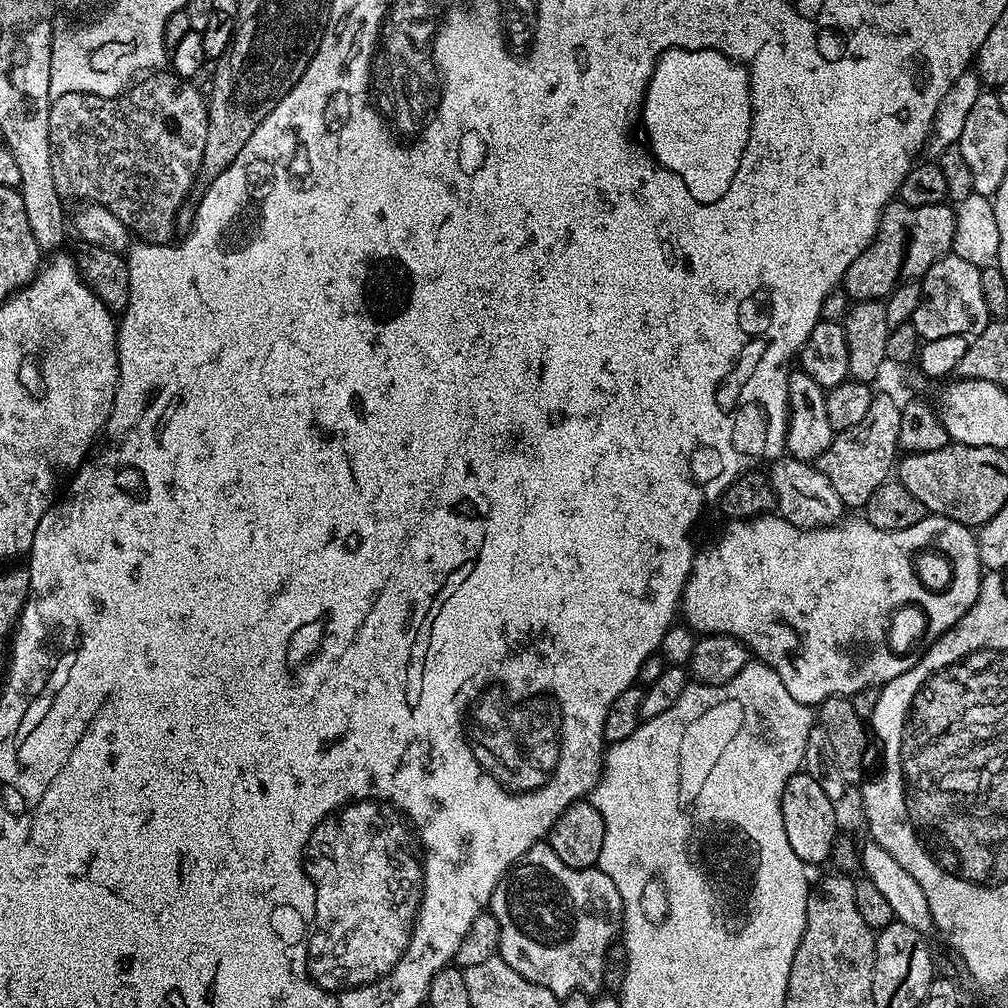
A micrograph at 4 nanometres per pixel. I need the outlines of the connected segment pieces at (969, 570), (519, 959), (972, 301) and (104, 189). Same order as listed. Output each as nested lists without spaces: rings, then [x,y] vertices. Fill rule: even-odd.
[[[765,514],[763,516],[753,516],[751,518],[725,523],[724,533],[713,544],[706,545],[701,552],[699,549],[692,557],[692,573],[688,576],[688,581],[684,587],[684,594],[680,598],[679,611],[682,613],[683,623],[690,627],[696,634],[732,636],[735,640],[740,640],[759,663],[770,666],[770,670],[774,670],[774,674],[778,674],[778,678],[782,678],[786,690],[790,690],[790,695],[793,698],[798,698],[798,702],[809,706],[818,706],[823,700],[831,696],[846,696],[850,698],[858,690],[880,688],[883,685],[889,684],[891,680],[901,676],[910,663],[907,655],[892,652],[890,646],[887,644],[886,630],[889,625],[889,617],[905,604],[918,602],[927,616],[927,631],[929,633],[939,634],[947,632],[949,628],[955,626],[967,614],[969,606],[973,604],[980,593],[982,565],[976,546],[976,537],[969,525],[963,524],[962,522],[954,522],[954,518],[941,517],[939,520],[927,521],[922,529],[916,524],[914,526],[906,526],[906,530],[894,530],[893,532],[878,530],[878,526],[874,526],[866,518],[859,518],[860,520],[848,519],[841,519],[831,526],[822,528],[802,529],[796,528],[789,520],[784,519],[779,514]],[[921,544],[935,544],[945,547],[946,550],[954,550],[955,557],[958,558],[958,563],[956,567],[956,588],[952,588],[952,596],[943,596],[943,598],[922,596],[920,588],[916,588],[916,583],[910,578],[908,568],[913,563],[917,552],[920,551]]]
[[[547,842],[535,844],[519,862],[509,868],[500,879],[492,895],[490,910],[498,918],[501,960],[505,960],[522,978],[538,986],[546,986],[550,994],[558,998],[571,996],[573,992],[596,994],[603,982],[603,960],[609,947],[617,943],[621,935],[622,909],[618,886],[599,866],[571,868],[554,854]]]
[[[951,254],[942,256],[933,262],[930,270],[922,277],[918,310],[914,310],[910,323],[920,335],[921,341],[947,338],[950,334],[971,338],[977,336],[982,330],[986,330],[986,326],[990,323],[990,317],[986,310],[986,298],[982,298],[980,269],[976,265],[966,262],[966,258],[958,258]]]
[[[168,70],[148,74],[127,92],[107,100],[85,92],[53,99],[50,106],[50,158],[54,186],[69,201],[100,204],[120,218],[132,234],[149,244],[167,244],[176,232],[176,215],[204,167],[208,102],[191,79]]]

